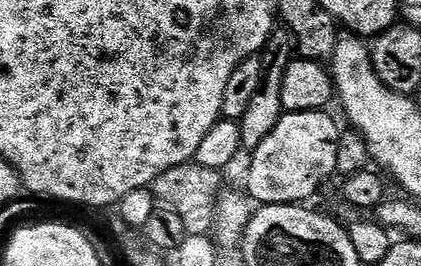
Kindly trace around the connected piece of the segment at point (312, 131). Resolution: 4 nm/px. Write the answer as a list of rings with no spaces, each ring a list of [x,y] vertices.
[[[328,111],[319,112],[285,112],[280,122],[259,142],[259,146],[248,157],[249,173],[245,176],[244,191],[250,200],[258,205],[267,204],[301,204],[309,199],[321,188],[321,183],[337,172],[336,146],[340,140],[342,129],[337,128],[335,121],[329,117]]]

